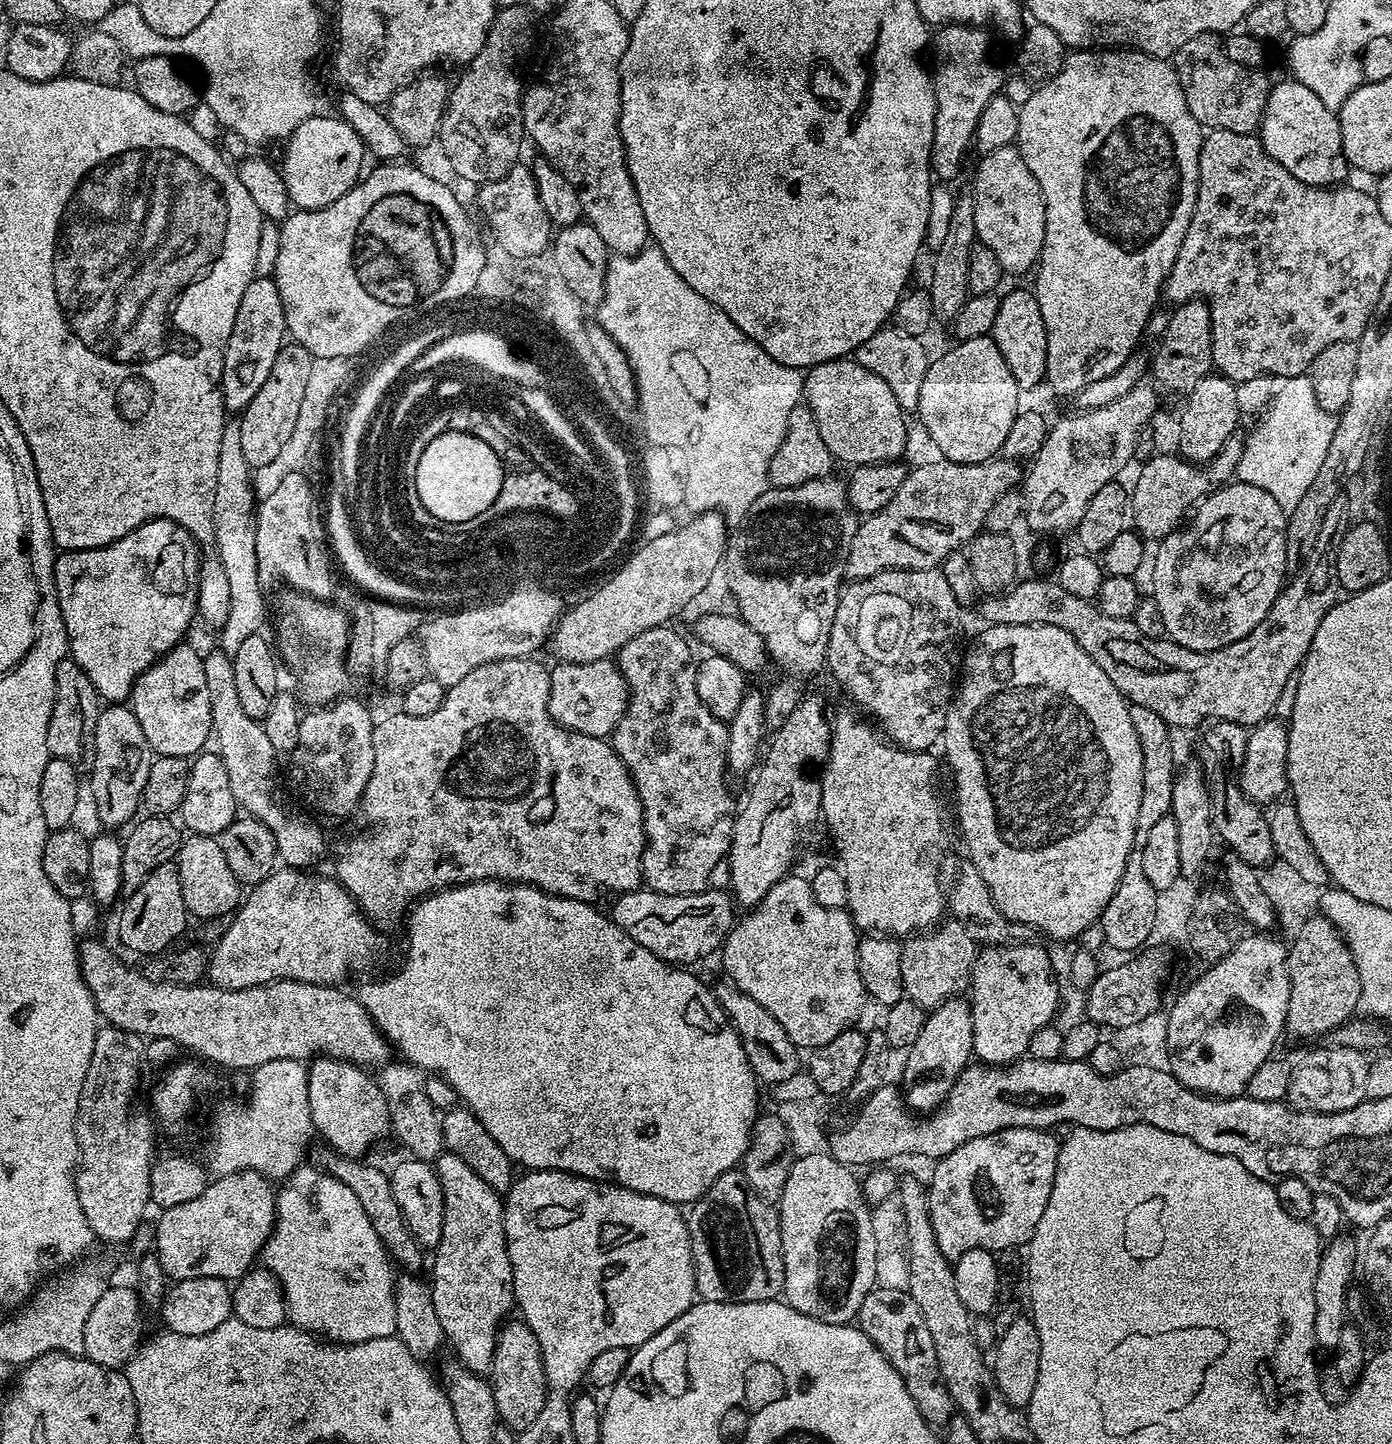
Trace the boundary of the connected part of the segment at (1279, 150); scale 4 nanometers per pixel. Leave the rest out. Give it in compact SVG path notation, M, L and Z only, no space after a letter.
M1285 78L1281 84L1273 83L1269 87L1258 135L1264 144L1264 151L1274 158L1274 162L1286 166L1298 182L1330 188L1339 185L1343 181L1340 179L1350 172L1349 162L1342 150L1339 115L1327 108L1307 86L1302 86L1302 82Z

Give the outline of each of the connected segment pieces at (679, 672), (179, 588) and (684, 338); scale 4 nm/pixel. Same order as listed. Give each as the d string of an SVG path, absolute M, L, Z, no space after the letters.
M672 626L651 628L626 642L618 653L618 667L628 684L628 709L612 731L610 743L631 772L636 793L642 802L646 837L644 857L640 859L643 883L662 894L705 891L709 887L711 870L728 855L738 811L737 801L732 801L726 775L728 724L714 722L710 710L702 706L702 698L698 698L692 650Z
M151 520L142 526L138 526L126 538L118 538L118 542L107 544L101 548L91 548L90 550L78 550L70 552L61 551L56 558L54 566L54 586L58 590L58 606L62 606L62 622L66 622L66 638L68 639L68 651L71 659L86 670L86 678L94 682L98 690L101 701L104 702L124 702L132 695L132 687L136 685L136 679L144 673L150 665L155 664L161 656L166 655L169 650L176 647L185 639L188 627L192 624L192 619L197 619L197 576L201 563L201 553L196 553L198 541L193 533L187 532L182 526L178 526L172 520Z
M655 246L643 248L637 256L613 255L609 259L604 279L604 296L595 312L597 318L600 319L597 320L599 327L604 328L618 342L618 346L631 362L633 372L636 373L639 423L642 425L643 435L649 441L665 441L677 457L680 455L684 459L684 463L682 463L684 467L683 507L688 507L689 513L692 514L718 512L729 525L740 524L744 515L750 510L750 506L754 506L756 499L763 492L767 492L770 487L768 482L770 458L774 458L778 446L782 446L782 438L786 438L786 422L790 422L790 410L794 410L794 406L802 403L805 373L798 368L782 366L782 362L774 362L774 358L770 354L766 354L766 350L762 350L762 346L758 346L750 338L746 338L746 334L742 334L742 330L738 330L738 326L734 326L734 322L730 322L730 318L722 310L718 310L718 306L706 302L706 298L702 298L702 294L698 294L693 288L686 286L686 282L682 282L682 278L678 278L674 266L670 266L670 262L666 262L664 252Z

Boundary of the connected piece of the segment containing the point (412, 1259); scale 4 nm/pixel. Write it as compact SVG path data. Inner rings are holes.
M321 1146L315 1152L316 1149L310 1156L311 1163L315 1167L329 1172L331 1176L342 1182L346 1182L346 1186L350 1186L350 1190L354 1190L358 1202L362 1202L362 1210L366 1210L366 1218L370 1218L370 1226L374 1226L374 1234L378 1234L378 1238L384 1244L384 1251L388 1253L389 1257L399 1267L401 1264L404 1267L401 1269L405 1273L419 1273L421 1271L419 1268L423 1264L425 1267L426 1252L410 1234L410 1230L402 1218L402 1210L398 1210L398 1202L394 1202L394 1194L390 1190L390 1182L388 1181L389 1173L385 1169L383 1172L382 1169L375 1168L372 1164L363 1164L365 1162L363 1159L341 1156L327 1146Z

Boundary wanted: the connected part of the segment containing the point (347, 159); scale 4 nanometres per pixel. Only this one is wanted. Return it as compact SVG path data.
M317 114L306 118L283 145L284 161L279 161L278 167L286 182L288 199L297 209L318 210L330 206L361 179L360 167L366 157L362 138L350 124L332 116Z

